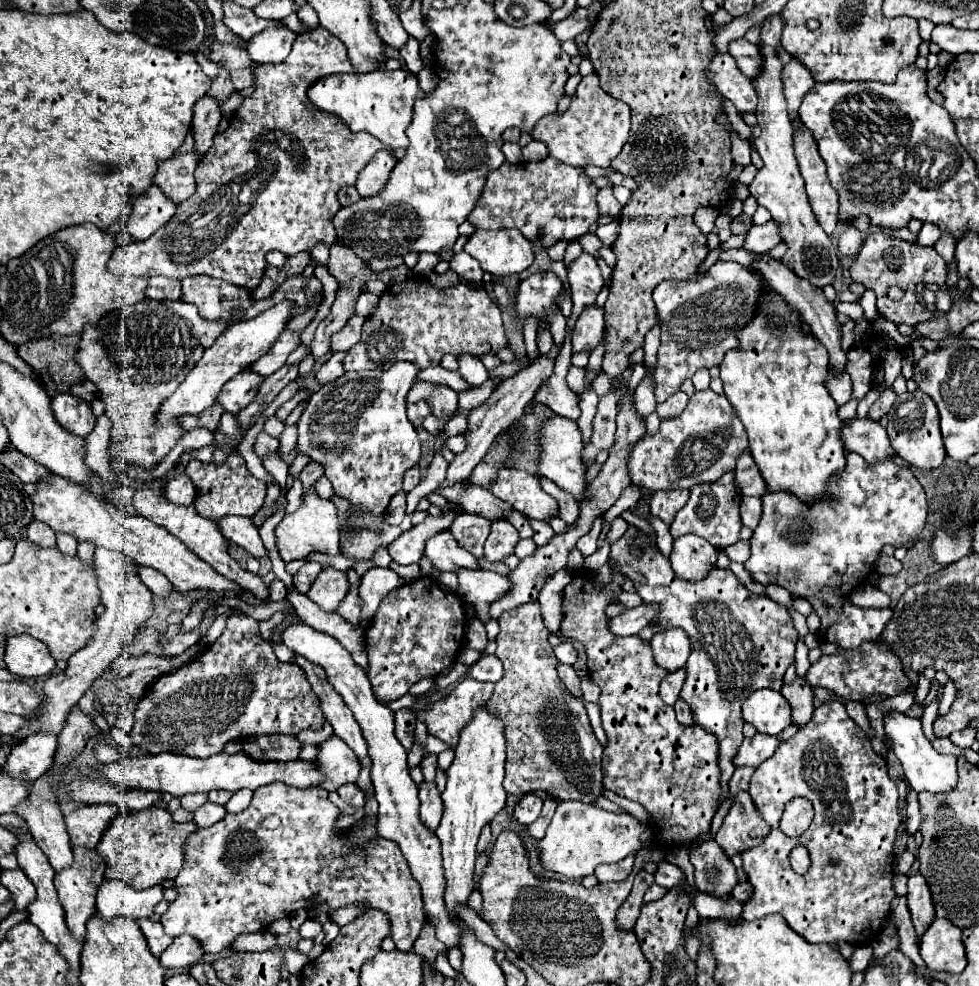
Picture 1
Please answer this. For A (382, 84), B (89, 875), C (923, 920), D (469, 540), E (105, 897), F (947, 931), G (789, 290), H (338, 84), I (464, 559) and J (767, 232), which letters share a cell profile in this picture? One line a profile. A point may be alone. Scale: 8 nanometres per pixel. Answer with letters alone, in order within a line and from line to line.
A H
B
C
D
E
F
G
I
J

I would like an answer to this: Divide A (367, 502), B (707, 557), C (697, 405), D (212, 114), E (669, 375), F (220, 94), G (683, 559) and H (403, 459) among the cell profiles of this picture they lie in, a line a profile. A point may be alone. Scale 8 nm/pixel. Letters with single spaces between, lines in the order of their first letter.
A H
B G
C
D
E
F

